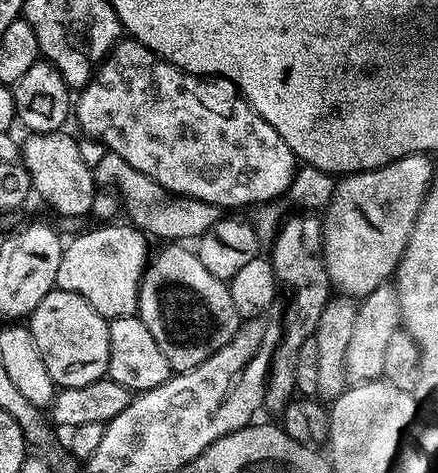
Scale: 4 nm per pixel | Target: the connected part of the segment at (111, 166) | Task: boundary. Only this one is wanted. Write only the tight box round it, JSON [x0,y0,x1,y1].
[93,151,212,242]

